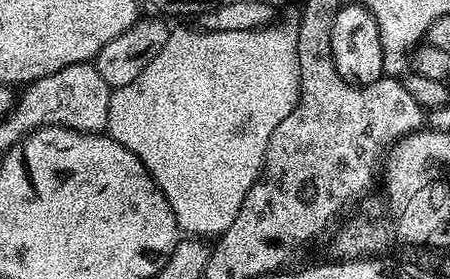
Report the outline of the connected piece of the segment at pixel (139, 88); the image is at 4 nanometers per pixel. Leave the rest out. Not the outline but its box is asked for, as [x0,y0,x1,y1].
[106,22,300,237]

